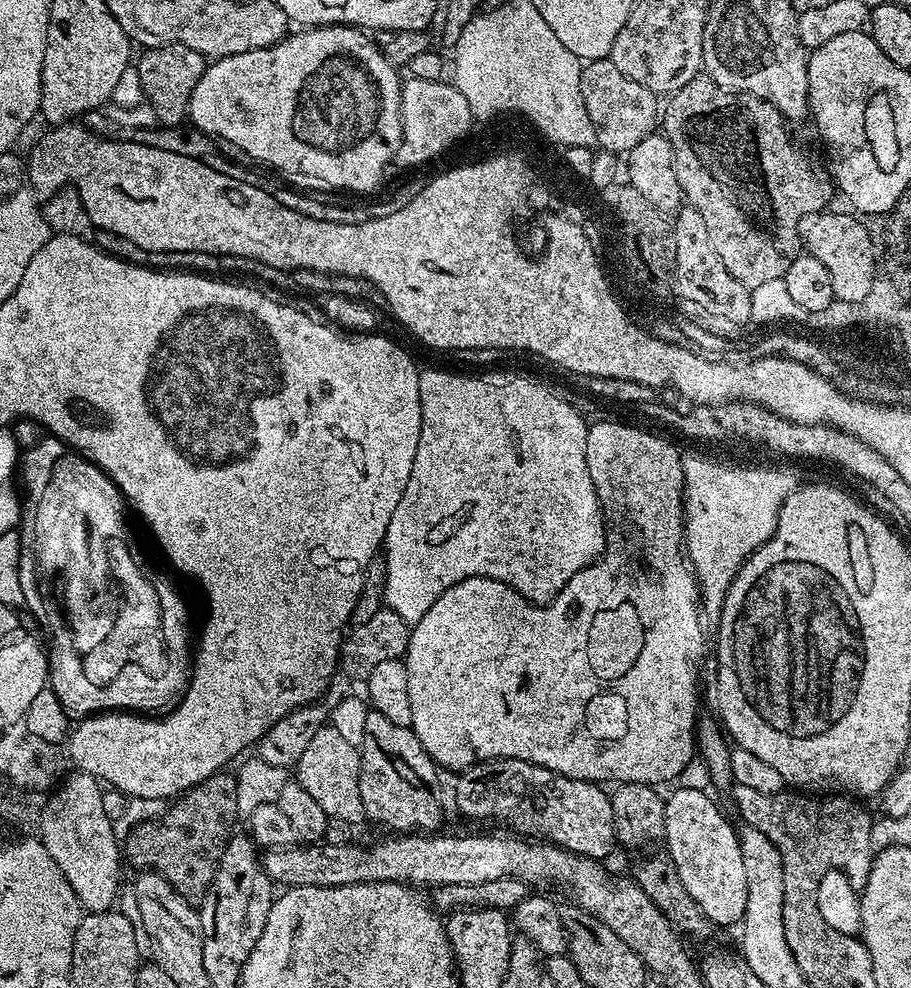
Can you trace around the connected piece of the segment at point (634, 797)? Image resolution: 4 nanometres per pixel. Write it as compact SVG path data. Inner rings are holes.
M650 784L615 785L616 793L611 793L612 823L610 825L618 848L628 855L633 864L631 879L658 906L660 913L666 918L677 936L688 940L708 940L714 931L712 921L702 914L698 902L690 898L686 886L682 886L682 878L668 854L668 845L664 839L664 801L657 789Z

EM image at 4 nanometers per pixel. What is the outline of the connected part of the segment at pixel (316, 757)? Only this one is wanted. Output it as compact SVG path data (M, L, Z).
M317 727L310 742L306 742L306 750L302 750L300 759L294 765L295 779L333 821L345 820L348 824L356 824L365 819L362 796L359 793L357 747L351 744L349 737L339 728L327 727Z

